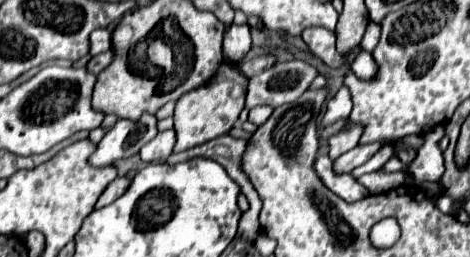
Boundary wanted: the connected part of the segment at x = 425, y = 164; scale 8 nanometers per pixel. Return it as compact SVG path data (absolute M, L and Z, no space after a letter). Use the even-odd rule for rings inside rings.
M435 127L431 131L431 139L425 139L423 147L417 151L417 159L411 163L411 173L415 177L415 185L423 185L425 181L439 181L443 175L443 155L439 149L439 139L443 137L443 127Z

